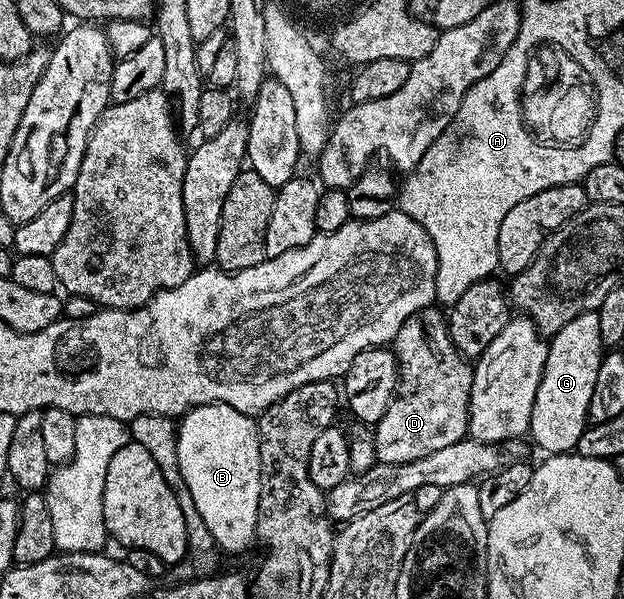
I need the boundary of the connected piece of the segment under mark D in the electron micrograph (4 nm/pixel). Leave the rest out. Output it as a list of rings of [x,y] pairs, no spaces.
[[[426,309],[420,315],[411,316],[393,339],[391,350],[397,357],[397,391],[393,394],[387,413],[383,413],[373,431],[377,462],[416,461],[466,438],[473,367],[465,364],[468,362],[454,349],[453,342],[449,340],[449,329],[442,312],[437,309]]]

